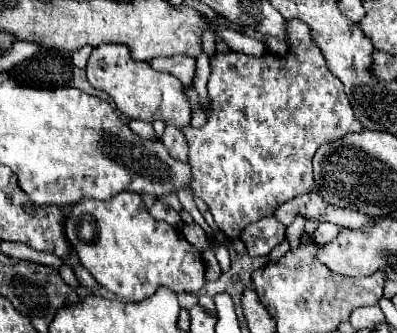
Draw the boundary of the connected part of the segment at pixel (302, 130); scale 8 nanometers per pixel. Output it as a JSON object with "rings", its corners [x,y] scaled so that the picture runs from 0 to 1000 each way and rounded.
{"rings":[[[761,63],[720,69],[730,99],[730,153],[720,171],[630,171],[579,153],[574,165],[544,159],[529,177],[534,225],[524,243],[524,285],[534,303],[534,333],[514,381],[458,387],[479,435],[474,471],[484,495],[484,580],[524,616],[549,688],[574,718],[605,718],[610,694],[630,670],[685,652],[715,604],[796,574],[786,471],[801,441],[872,399],[912,393],[912,375],[866,279],[861,243],[826,213],[821,177],[781,117],[776,75],[761,75]]]}

